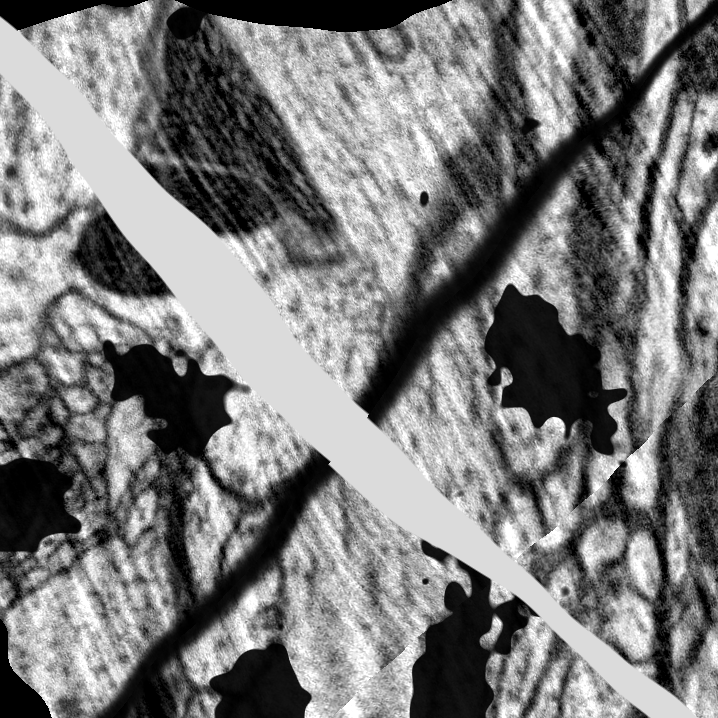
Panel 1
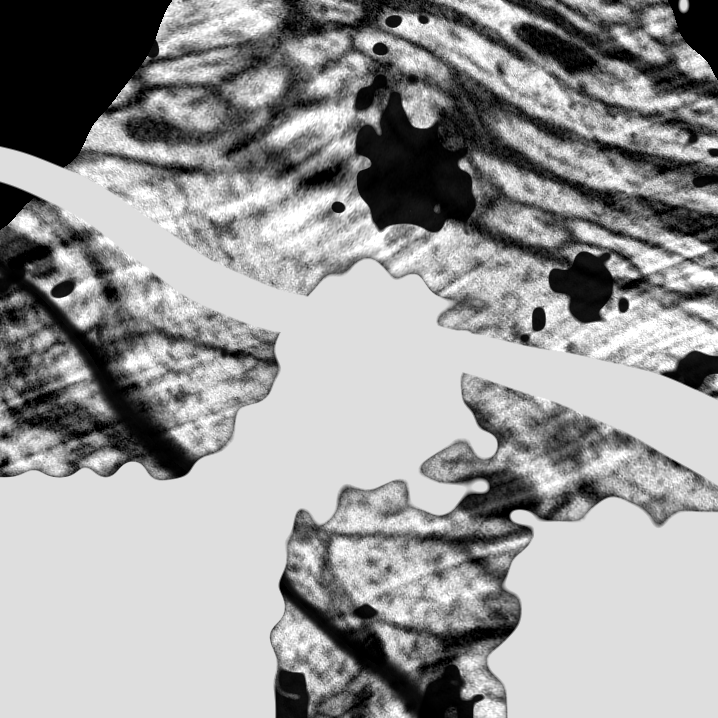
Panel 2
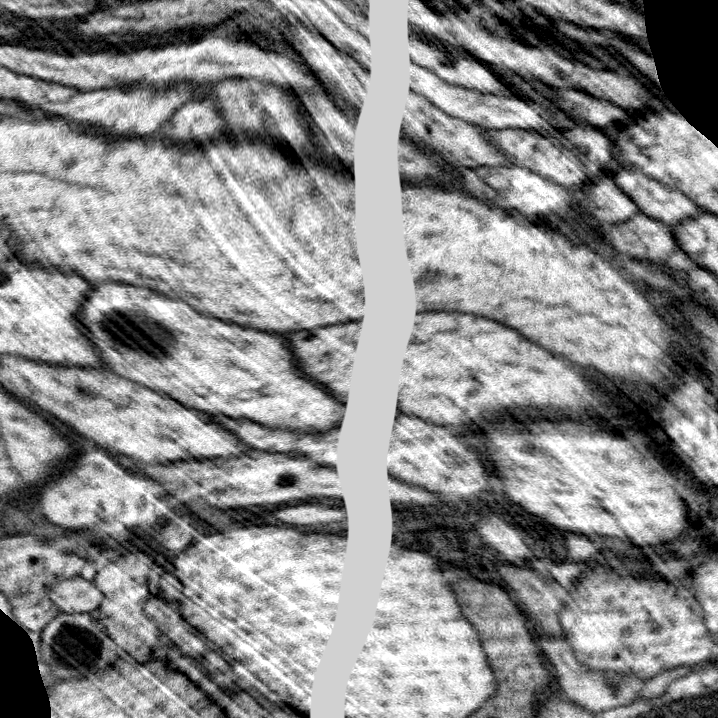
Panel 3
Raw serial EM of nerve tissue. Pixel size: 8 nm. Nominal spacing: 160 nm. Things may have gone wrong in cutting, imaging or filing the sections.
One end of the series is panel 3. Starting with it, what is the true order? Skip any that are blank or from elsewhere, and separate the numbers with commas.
3, 2, 1

